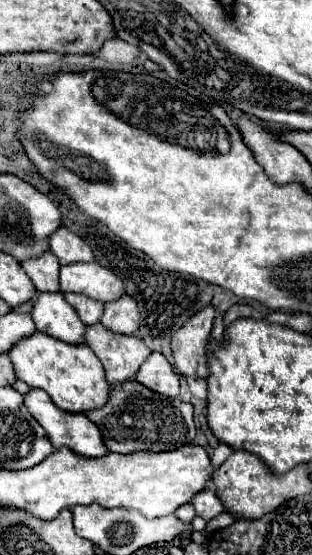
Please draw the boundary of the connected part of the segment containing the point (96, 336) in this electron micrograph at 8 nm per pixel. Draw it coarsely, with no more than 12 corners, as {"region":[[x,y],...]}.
{"region":[[102,323],[86,327],[86,345],[106,381],[134,379],[148,357],[136,335],[116,335]]}

